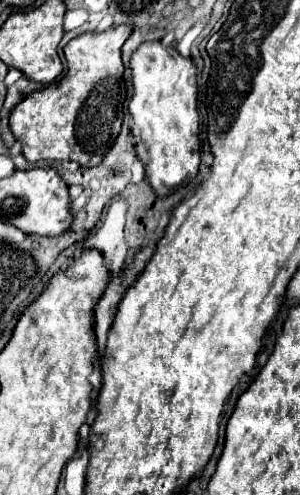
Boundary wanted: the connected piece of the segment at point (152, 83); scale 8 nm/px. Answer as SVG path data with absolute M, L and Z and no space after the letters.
M161 41L143 43L131 57L133 67L133 99L129 113L133 117L135 151L145 167L145 177L157 197L167 197L177 185L193 179L199 173L199 113L197 113L197 67L191 59L183 57L175 45L165 47Z

